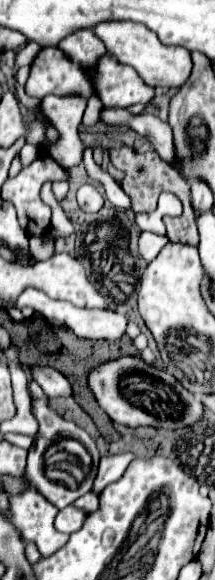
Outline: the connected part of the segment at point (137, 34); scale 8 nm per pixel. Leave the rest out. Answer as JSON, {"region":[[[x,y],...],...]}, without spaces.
{"region":[[[105,22],[93,28],[95,34],[103,40],[107,46],[107,52],[113,54],[117,60],[123,60],[123,64],[137,70],[137,74],[151,86],[163,86],[163,88],[181,88],[189,76],[191,76],[191,52],[185,48],[171,48],[163,46],[155,32],[147,30],[143,24],[135,22]]]}

